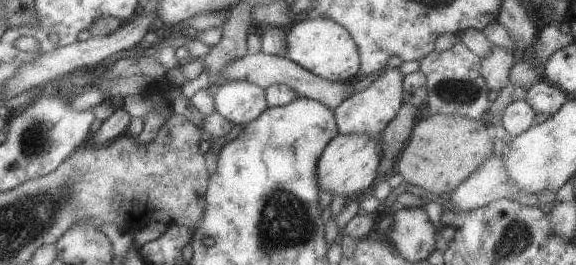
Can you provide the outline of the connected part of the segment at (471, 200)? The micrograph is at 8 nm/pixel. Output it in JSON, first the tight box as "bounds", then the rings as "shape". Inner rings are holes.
{"bounds":[445,153,540,212],"shape":[[[495,153],[445,198],[449,199],[456,212],[486,206],[499,198],[511,198],[528,206],[540,207],[537,194],[512,182],[504,166],[503,155]]]}

